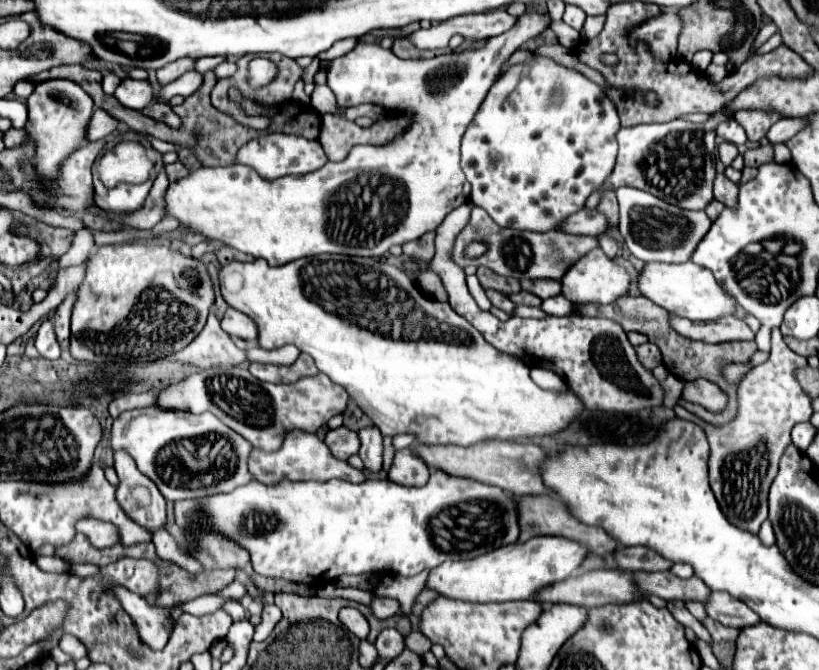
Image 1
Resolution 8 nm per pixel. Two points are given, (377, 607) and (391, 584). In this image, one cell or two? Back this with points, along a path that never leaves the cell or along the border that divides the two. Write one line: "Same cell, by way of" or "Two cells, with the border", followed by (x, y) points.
Two cells, with the border (375, 598), (393, 597), (394, 599), (397, 599), (400, 602), (401, 610)

